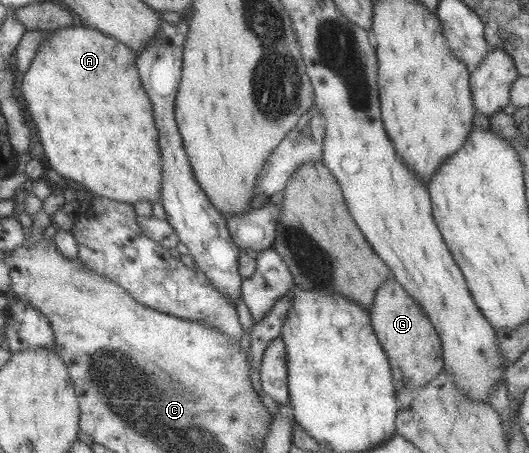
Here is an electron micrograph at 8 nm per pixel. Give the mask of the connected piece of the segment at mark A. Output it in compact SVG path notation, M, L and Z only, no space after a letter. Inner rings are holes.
M74 24L65 28L57 28L46 34L43 43L40 44L37 53L30 66L23 74L19 76L17 86L21 92L21 98L25 102L24 110L29 114L33 126L37 128L37 136L43 148L43 154L47 158L47 164L59 176L76 187L83 188L88 197L103 197L115 202L135 204L137 201L147 200L149 203L160 200L161 194L161 154L159 154L159 137L156 127L153 123L153 108L151 102L142 87L139 80L139 74L136 69L136 56L122 42L113 37L104 36L101 32L93 28L84 27L81 24Z

